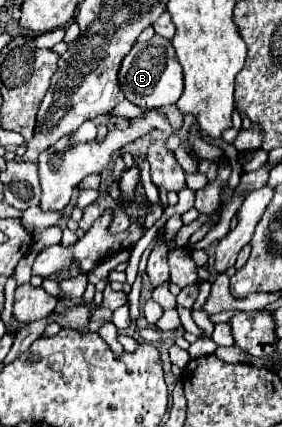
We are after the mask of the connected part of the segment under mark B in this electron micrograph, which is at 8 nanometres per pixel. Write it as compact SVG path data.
M155 34L147 42L137 42L121 64L119 82L121 82L121 90L125 92L125 98L143 110L175 104L177 98L181 98L181 90L183 90L183 70L175 58L171 40L159 38Z

